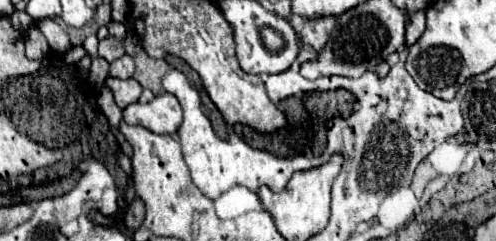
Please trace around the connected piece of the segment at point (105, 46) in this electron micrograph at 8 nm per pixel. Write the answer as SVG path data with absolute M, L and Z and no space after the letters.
M109 35L107 39L99 41L99 57L107 59L109 63L115 61L115 59L119 59L119 57L123 57L123 55L125 55L125 51L123 51L123 43L117 41L115 37Z

